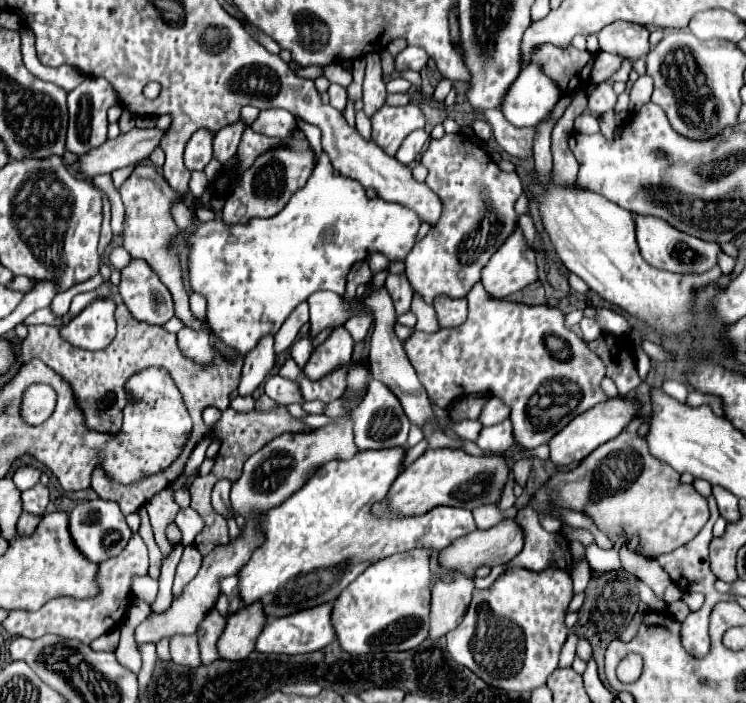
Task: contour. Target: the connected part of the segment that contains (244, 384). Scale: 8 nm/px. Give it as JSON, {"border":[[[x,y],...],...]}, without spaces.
{"border":[[[264,335],[258,345],[244,355],[244,367],[242,367],[242,379],[238,385],[240,395],[252,395],[256,387],[266,379],[270,369],[274,367],[276,355],[274,355],[274,335]]]}

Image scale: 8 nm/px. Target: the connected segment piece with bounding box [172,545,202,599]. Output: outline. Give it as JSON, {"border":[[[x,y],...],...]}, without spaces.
{"border":[[[194,545],[186,547],[184,549],[184,555],[182,555],[180,563],[178,563],[178,569],[176,569],[176,579],[174,579],[174,587],[172,587],[172,597],[174,599],[182,595],[184,587],[194,579],[194,575],[200,569],[200,565],[202,565],[200,551]]]}

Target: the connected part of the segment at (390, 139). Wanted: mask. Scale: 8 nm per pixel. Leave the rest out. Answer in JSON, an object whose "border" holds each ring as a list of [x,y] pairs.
{"border":[[[408,103],[404,107],[384,105],[372,115],[372,139],[388,153],[396,155],[402,141],[416,129],[424,129],[422,111]]]}

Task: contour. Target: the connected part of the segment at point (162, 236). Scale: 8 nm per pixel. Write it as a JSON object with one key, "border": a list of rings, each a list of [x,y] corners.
{"border":[[[142,162],[134,169],[132,177],[128,177],[124,181],[124,185],[120,187],[120,195],[122,195],[124,207],[126,207],[126,221],[124,221],[124,235],[122,235],[124,249],[132,257],[150,263],[152,271],[160,277],[160,281],[172,293],[176,317],[184,323],[184,327],[200,331],[208,321],[206,321],[206,317],[196,317],[190,311],[188,291],[186,291],[184,279],[182,279],[182,263],[180,263],[178,253],[174,251],[178,227],[172,217],[172,205],[176,201],[184,201],[184,199],[162,179],[162,175],[149,162]]]}

